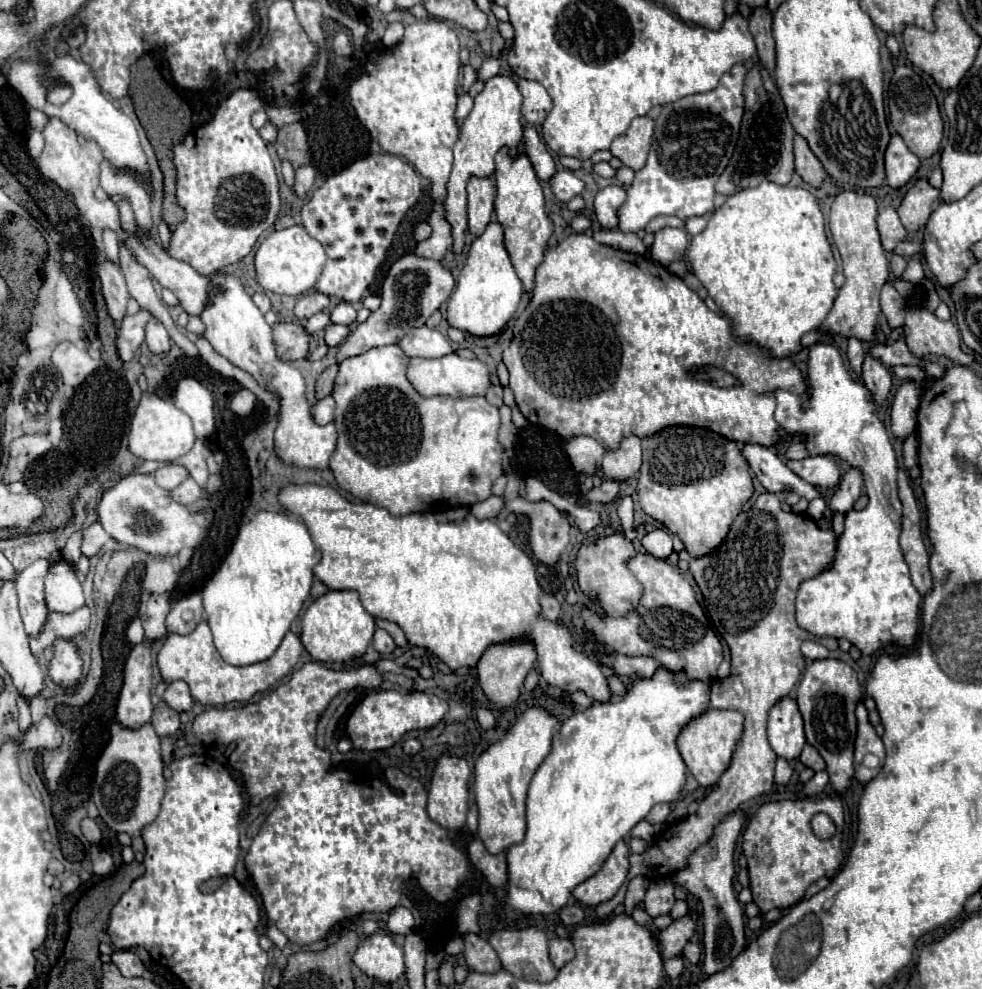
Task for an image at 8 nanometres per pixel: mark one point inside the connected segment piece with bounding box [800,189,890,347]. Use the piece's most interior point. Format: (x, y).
(853, 215)

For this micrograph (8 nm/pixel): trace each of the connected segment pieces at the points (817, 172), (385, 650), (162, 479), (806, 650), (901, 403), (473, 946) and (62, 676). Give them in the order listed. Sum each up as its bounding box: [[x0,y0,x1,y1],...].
[[794,135,826,187],[372,629,396,655],[156,463,188,489],[802,641,830,659],[890,381,922,441],[464,933,502,973],[50,639,82,685]]

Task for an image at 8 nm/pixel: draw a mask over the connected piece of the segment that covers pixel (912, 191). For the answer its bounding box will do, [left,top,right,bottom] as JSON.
[898,179,940,231]

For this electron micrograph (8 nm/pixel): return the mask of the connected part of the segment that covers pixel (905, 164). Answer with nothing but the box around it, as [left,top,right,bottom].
[884,133,920,189]

